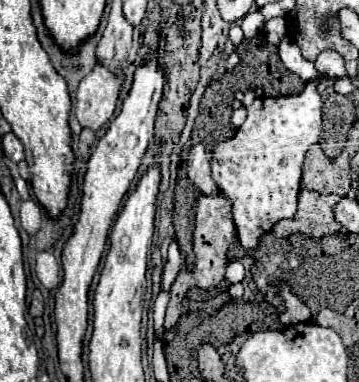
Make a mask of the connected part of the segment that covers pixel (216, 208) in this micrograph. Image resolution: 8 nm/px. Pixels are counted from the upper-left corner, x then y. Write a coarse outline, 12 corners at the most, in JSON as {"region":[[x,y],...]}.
{"region":[[221,195],[199,197],[193,231],[195,267],[171,287],[165,329],[179,321],[191,287],[225,277],[237,231]]}

